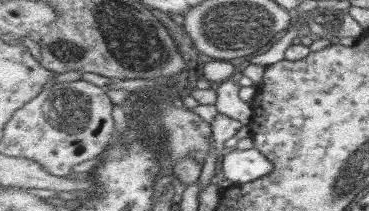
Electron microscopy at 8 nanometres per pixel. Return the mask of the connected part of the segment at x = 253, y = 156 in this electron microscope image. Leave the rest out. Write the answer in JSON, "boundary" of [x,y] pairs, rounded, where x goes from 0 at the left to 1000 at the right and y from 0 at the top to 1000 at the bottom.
{"boundary":[[[694,706],[637,711],[604,744],[599,782],[604,872],[678,867],[743,810],[743,777]]]}

